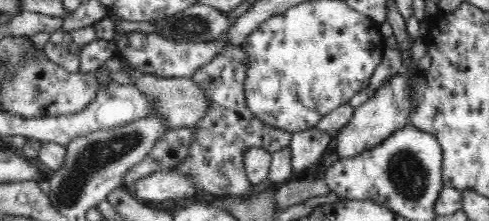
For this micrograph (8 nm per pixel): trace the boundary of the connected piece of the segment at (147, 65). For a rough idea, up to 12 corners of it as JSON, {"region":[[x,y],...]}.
{"region":[[138,31],[115,38],[133,68],[190,78],[228,46]]}

